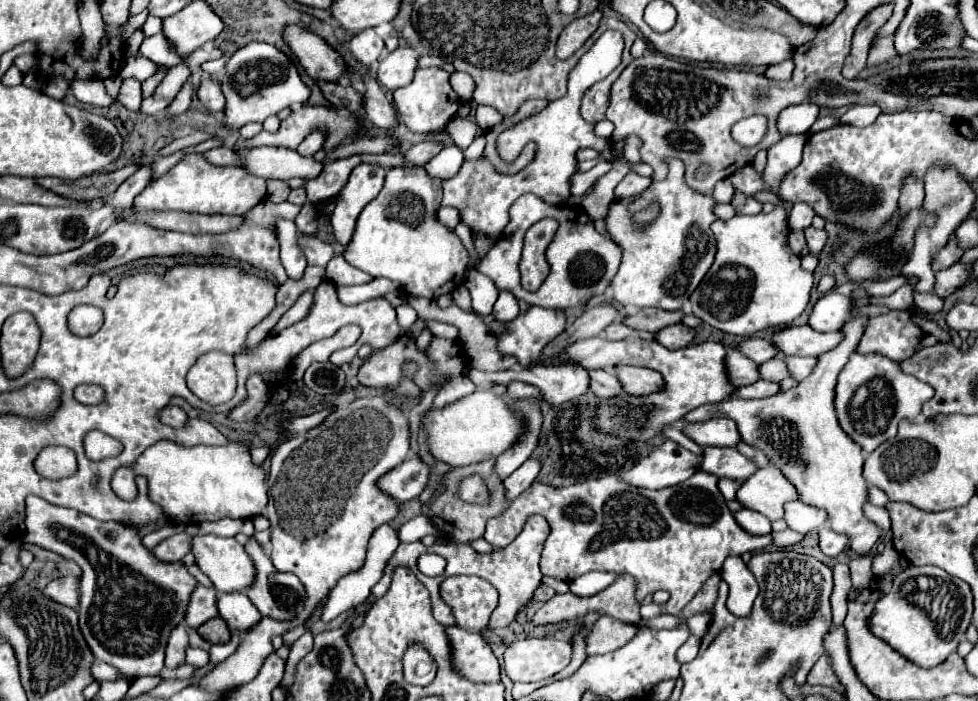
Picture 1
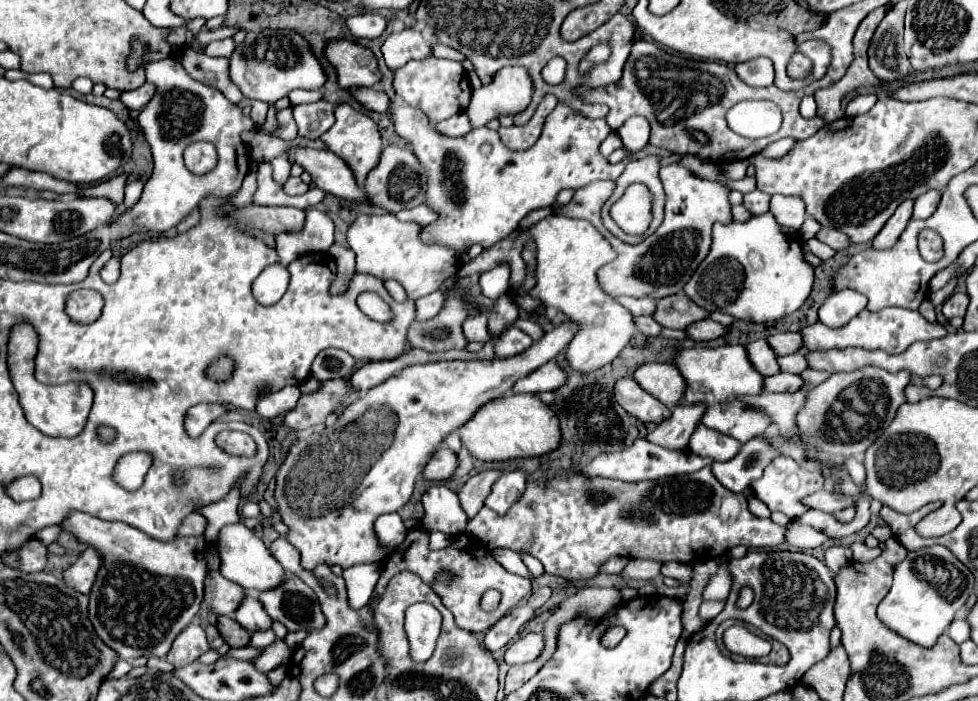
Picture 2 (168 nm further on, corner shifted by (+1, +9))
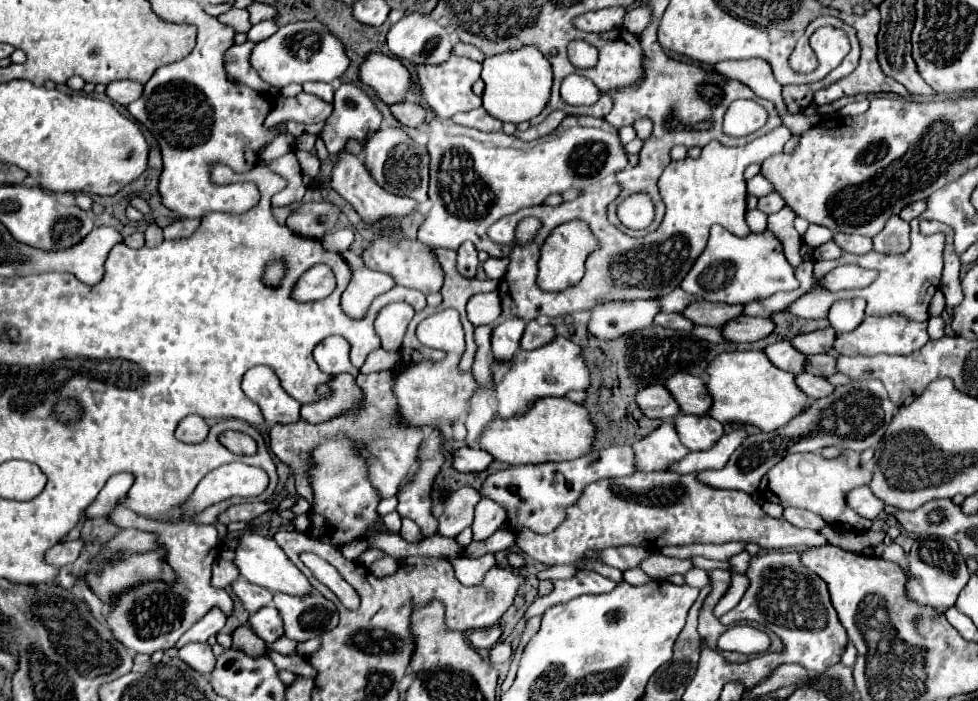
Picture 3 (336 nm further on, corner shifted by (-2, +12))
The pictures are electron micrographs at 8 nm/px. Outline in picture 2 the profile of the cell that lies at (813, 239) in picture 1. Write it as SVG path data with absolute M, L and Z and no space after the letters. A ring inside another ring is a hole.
M823 227L819 233L817 233L817 239L827 243L829 247L833 247L835 251L843 251L851 245L849 237L845 237L845 233L837 231L837 229L831 229L831 227Z

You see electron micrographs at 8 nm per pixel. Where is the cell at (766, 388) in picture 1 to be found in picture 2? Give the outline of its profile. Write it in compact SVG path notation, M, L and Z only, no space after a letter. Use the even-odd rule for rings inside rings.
M777 373L777 375L765 379L765 389L777 391L777 393L795 393L795 389L799 389L803 385L805 385L805 381L799 375L789 375L789 373Z

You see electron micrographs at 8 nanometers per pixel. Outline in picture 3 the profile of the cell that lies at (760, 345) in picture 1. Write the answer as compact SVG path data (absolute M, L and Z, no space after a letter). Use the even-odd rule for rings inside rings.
M824 328L808 334L798 334L796 338L790 340L790 344L802 354L818 354L818 352L828 352L832 348L834 336L836 332L832 328Z

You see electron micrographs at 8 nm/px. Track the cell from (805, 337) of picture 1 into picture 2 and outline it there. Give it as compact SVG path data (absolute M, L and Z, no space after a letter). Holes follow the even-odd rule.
M885 307L877 313L871 313L865 309L857 317L853 317L845 327L839 327L839 329L831 329L823 323L815 323L815 325L809 325L807 329L803 329L805 347L811 351L815 351L815 349L861 347L861 349L883 349L889 355L903 353L907 347L911 347L917 341L939 339L945 335L947 335L947 329L941 323L929 323L919 315L919 311L901 309L901 307Z

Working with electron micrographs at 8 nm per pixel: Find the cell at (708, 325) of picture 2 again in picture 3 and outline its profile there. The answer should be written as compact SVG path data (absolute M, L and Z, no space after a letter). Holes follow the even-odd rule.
M738 316L720 328L724 340L728 342L756 342L774 330L770 318L750 318Z

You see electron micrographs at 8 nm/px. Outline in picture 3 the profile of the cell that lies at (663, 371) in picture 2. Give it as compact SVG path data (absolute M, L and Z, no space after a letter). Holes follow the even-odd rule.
M676 372L672 378L666 380L666 388L678 402L680 412L684 414L702 416L708 412L708 406L712 406L712 398L708 398L706 384L702 384L700 378L688 372Z

